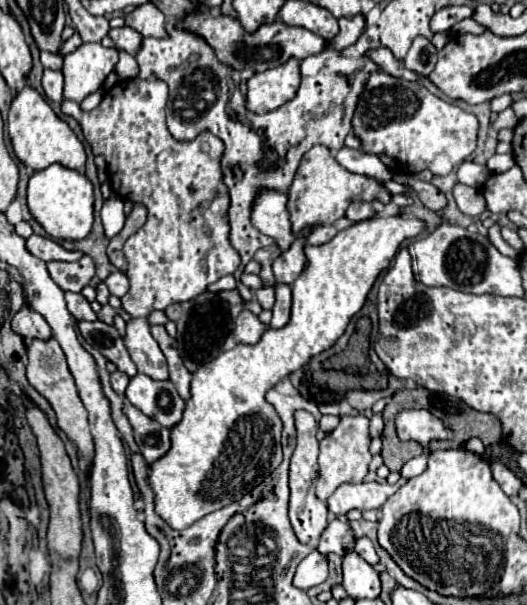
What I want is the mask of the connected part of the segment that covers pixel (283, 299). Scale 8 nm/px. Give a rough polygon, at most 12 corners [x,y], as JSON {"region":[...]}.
{"region":[[278,284],[270,328],[290,320],[290,286]]}

